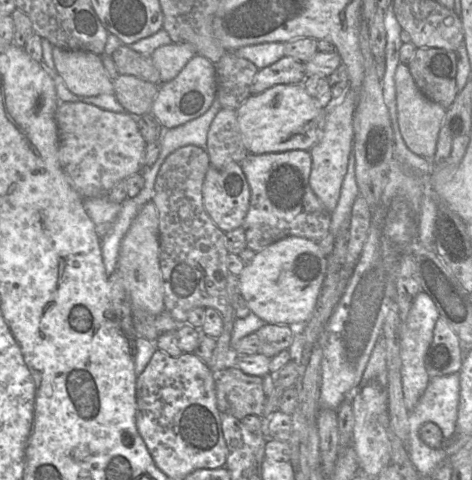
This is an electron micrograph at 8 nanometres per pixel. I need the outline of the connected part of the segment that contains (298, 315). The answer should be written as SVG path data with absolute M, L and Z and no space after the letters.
M298 236L282 238L256 252L252 261L244 266L239 275L240 294L250 311L267 324L304 324L317 304L327 272L328 256L321 251L317 241Z

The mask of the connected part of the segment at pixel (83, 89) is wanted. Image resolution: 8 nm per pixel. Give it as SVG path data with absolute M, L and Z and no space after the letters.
M57 46L52 53L58 75L73 94L86 97L114 94L113 80L104 68L101 55Z

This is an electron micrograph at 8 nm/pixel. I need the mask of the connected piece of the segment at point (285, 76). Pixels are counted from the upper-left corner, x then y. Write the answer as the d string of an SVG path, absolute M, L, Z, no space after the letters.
M284 56L272 65L257 71L251 85L251 95L279 84L302 84L305 78L304 63Z

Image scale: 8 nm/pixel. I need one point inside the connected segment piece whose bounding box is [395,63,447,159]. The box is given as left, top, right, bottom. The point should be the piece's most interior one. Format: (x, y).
(420, 119)

